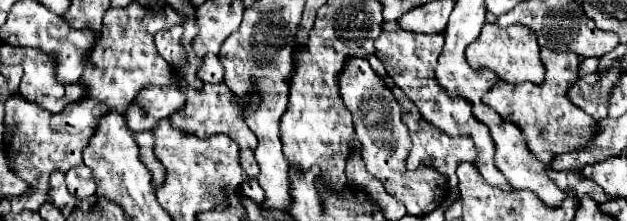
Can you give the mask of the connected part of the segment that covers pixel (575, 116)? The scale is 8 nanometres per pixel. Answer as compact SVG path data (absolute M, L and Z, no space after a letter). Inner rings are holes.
M540 49L545 65L545 83L533 85L533 83L505 83L497 81L495 87L485 95L483 103L495 109L503 119L509 119L517 127L521 127L529 151L545 165L549 165L557 155L575 151L579 147L585 147L591 135L597 133L599 123L595 119L589 119L585 111L575 107L567 99L567 91L577 79L579 59L573 53L553 53L549 49Z

